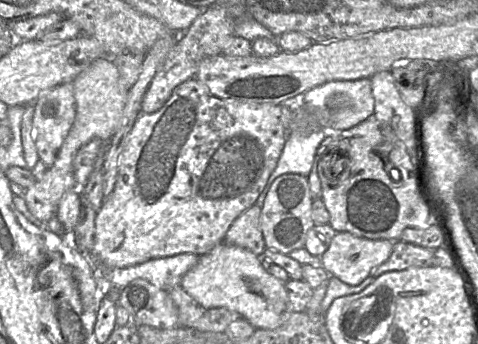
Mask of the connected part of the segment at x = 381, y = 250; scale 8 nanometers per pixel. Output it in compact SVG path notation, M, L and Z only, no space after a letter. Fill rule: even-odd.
M336 232L320 259L330 276L356 286L389 258L393 246L391 240L372 240L348 232Z

